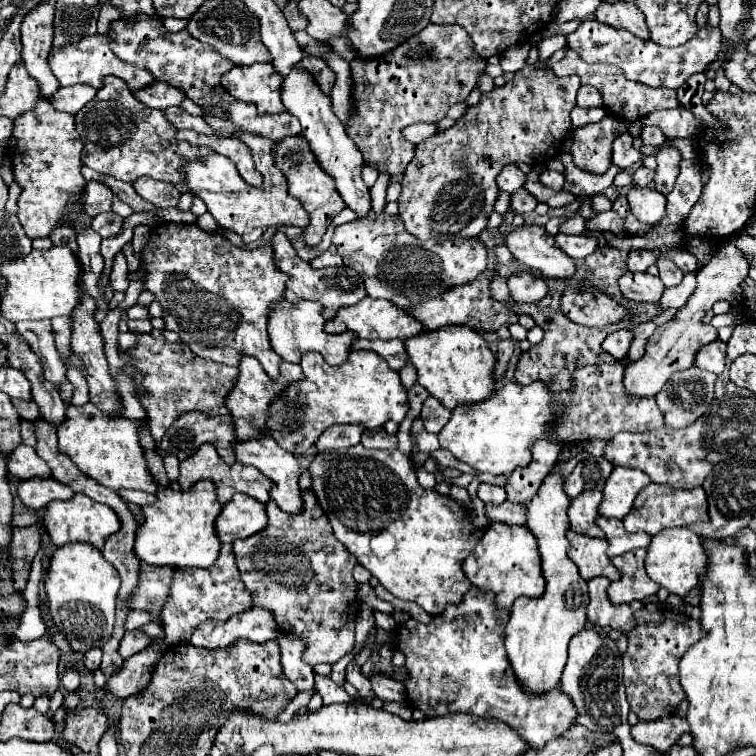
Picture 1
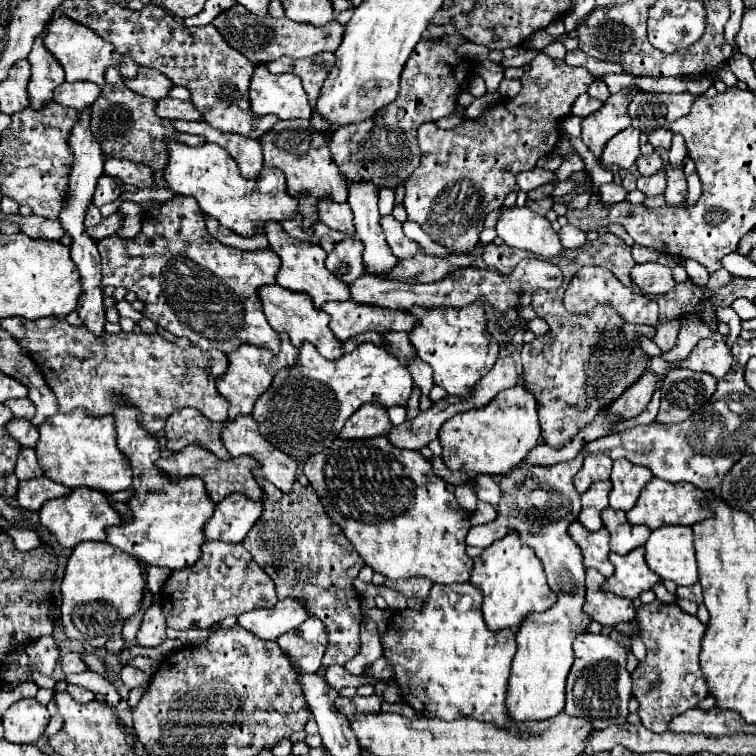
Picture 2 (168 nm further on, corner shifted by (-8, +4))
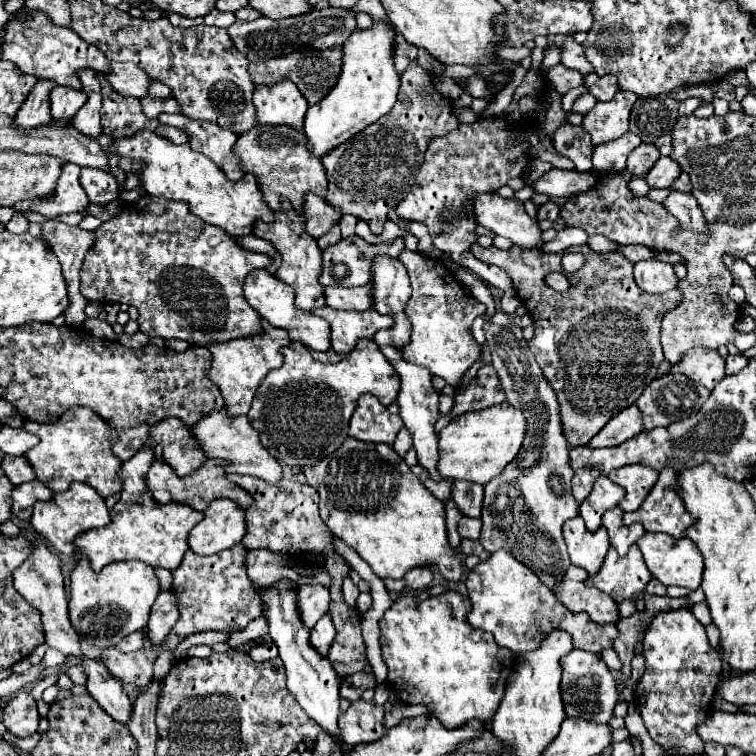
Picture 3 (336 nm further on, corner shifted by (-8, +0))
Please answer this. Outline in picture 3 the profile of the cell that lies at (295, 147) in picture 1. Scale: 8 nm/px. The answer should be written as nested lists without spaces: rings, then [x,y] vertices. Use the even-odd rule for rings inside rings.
[[[258,125],[256,129],[250,129],[248,133],[242,133],[238,137],[236,155],[242,161],[242,169],[260,179],[264,199],[274,211],[280,209],[280,195],[284,195],[284,199],[292,203],[296,213],[302,215],[306,193],[312,191],[320,197],[326,197],[328,193],[324,165],[320,157],[316,157],[308,149],[308,139],[304,137],[304,131],[292,129],[288,125]]]

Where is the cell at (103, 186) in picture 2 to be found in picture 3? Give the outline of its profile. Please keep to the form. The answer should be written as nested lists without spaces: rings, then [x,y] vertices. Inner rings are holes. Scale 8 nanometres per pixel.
[[[82,169],[80,183],[88,193],[88,199],[96,205],[106,205],[118,199],[118,181],[108,173],[100,173],[100,169]]]

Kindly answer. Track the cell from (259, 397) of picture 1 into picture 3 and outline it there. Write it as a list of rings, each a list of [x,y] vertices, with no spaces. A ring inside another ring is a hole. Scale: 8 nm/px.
[[[262,319],[262,325],[264,325],[264,335],[240,337],[236,341],[208,347],[212,353],[212,365],[208,369],[208,377],[218,385],[220,393],[226,401],[226,411],[232,417],[246,415],[250,411],[250,403],[254,399],[256,389],[260,387],[260,383],[268,371],[278,369],[282,365],[284,357],[282,357],[280,349],[290,343],[288,333],[284,333],[284,329],[276,329],[274,325],[268,325],[268,321],[264,321],[264,319]]]

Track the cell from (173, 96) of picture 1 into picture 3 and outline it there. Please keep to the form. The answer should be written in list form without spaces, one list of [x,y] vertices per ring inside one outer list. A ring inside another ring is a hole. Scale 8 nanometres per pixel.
[[[110,63],[110,67],[112,73],[108,73],[106,79],[118,93],[124,93],[126,97],[138,97],[138,99],[148,95],[148,87],[152,79],[144,69],[136,69],[136,65],[132,63]]]

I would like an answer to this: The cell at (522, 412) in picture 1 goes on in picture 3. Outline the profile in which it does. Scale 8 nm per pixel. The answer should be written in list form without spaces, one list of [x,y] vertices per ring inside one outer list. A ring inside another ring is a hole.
[[[506,403],[488,407],[484,411],[472,411],[464,417],[456,417],[440,431],[440,461],[438,473],[446,479],[466,479],[472,483],[486,485],[496,477],[520,451],[526,435],[526,417],[520,409],[514,409]]]

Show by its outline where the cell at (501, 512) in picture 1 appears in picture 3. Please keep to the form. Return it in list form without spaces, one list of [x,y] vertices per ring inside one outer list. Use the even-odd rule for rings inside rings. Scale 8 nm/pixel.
[[[462,517],[460,525],[458,525],[458,533],[462,539],[478,539],[480,537],[480,529],[482,529],[482,521],[474,519],[474,517]]]

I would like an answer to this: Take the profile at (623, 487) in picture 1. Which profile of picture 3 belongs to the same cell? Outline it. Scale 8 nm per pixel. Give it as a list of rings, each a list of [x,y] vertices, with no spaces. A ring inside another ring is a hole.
[[[626,465],[608,473],[608,477],[626,489],[624,499],[618,503],[622,511],[636,511],[646,499],[648,491],[654,487],[658,473],[644,465]]]

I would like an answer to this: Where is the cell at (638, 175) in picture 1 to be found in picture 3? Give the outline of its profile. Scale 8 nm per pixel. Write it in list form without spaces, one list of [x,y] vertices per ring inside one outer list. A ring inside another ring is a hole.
[[[642,143],[630,153],[628,171],[636,177],[644,177],[652,169],[652,165],[658,161],[658,157],[660,153],[652,143]]]

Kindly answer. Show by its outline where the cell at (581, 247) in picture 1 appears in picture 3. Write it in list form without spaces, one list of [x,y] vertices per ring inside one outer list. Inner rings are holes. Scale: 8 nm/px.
[[[566,227],[562,231],[558,231],[558,235],[548,241],[542,249],[548,251],[548,253],[562,253],[570,247],[576,247],[576,245],[586,245],[588,241],[588,233],[584,233],[584,229],[578,229],[578,227]]]

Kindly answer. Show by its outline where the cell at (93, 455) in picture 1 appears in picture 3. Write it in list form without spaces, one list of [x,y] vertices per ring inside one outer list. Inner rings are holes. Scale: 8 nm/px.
[[[72,409],[64,413],[64,417],[56,423],[26,421],[24,429],[40,439],[40,443],[26,453],[26,459],[32,463],[36,477],[52,491],[68,491],[74,481],[94,487],[102,497],[110,497],[122,491],[122,479],[118,477],[122,461],[112,453],[116,433],[92,409]]]

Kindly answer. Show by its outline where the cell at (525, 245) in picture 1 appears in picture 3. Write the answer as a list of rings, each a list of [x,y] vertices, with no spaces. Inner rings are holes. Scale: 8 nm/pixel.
[[[490,193],[478,195],[474,199],[474,213],[482,227],[510,239],[522,249],[540,249],[544,245],[538,219],[530,217],[518,199],[504,199]]]

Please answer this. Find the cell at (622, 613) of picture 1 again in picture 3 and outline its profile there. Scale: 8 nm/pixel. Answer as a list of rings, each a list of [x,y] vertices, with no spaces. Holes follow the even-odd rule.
[[[570,565],[566,577],[564,577],[564,585],[558,585],[554,589],[556,597],[560,597],[560,601],[572,611],[572,613],[588,613],[592,621],[600,623],[600,625],[610,625],[616,623],[618,617],[618,603],[608,597],[606,593],[594,589],[594,587],[586,587],[586,579],[588,573],[580,567]]]

